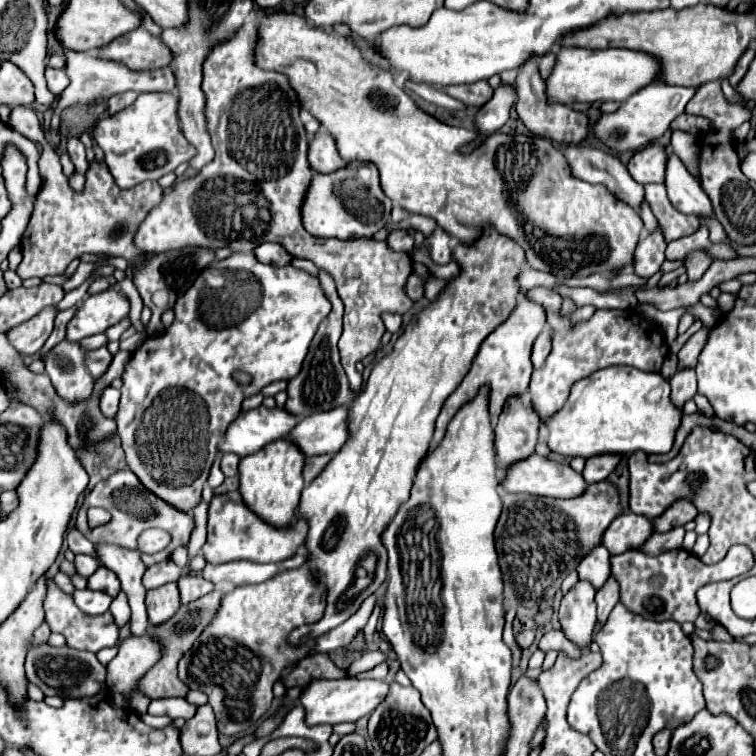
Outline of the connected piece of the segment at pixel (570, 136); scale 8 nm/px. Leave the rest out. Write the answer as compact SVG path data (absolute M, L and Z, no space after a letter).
M529 61L527 65L523 65L523 69L517 69L517 113L519 119L525 123L525 127L539 135L539 137L547 137L555 143L567 143L567 145L581 145L587 135L589 135L589 117L581 111L571 109L569 105L547 105L545 103L545 89L543 89L543 79L539 75L539 63L537 61Z

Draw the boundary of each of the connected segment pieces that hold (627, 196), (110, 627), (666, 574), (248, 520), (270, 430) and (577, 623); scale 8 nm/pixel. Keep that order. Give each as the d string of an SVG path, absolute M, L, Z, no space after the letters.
M567 147L565 157L575 177L589 183L601 183L635 211L641 209L645 199L643 185L627 173L627 167L619 161L619 157L593 147Z
M51 579L49 583L49 591L47 591L47 601L45 601L45 615L47 615L47 623L51 627L53 633L61 633L67 639L67 645L73 649L87 649L91 653L97 653L103 647L113 647L119 641L119 627L111 615L111 611L103 613L103 615L85 615L83 611L79 611L73 603L73 597L63 593Z
M735 545L729 549L725 559L715 565L705 565L697 555L685 549L671 549L659 555L647 555L643 551L627 551L623 555L611 557L611 575L619 581L621 603L631 611L651 621L673 619L677 623L695 621L699 615L699 605L695 593L699 587L739 577L753 567L753 555L747 547Z
M237 491L213 495L209 503L207 517L207 541L201 547L201 555L209 563L227 563L237 559L247 559L255 563L279 563L297 553L307 535L307 525L303 521L293 521L287 529L275 529L261 521L253 511L247 509Z
M257 407L241 413L227 429L225 443L219 445L225 453L235 453L239 457L257 453L261 447L285 437L295 425L299 417L287 413L287 409L267 409Z
M579 581L561 601L557 611L565 637L581 651L589 653L595 615L595 589L587 581Z

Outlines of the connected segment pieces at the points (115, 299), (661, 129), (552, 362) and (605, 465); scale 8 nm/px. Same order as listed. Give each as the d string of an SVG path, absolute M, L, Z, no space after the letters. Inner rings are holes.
M107 289L99 295L91 295L83 301L75 317L67 323L65 339L79 343L85 337L103 333L107 327L119 323L129 315L129 299L117 289Z
M667 83L645 85L643 89L639 89L639 93L631 95L619 111L603 115L595 125L595 135L601 143L609 147L611 153L623 153L623 151L633 153L645 147L649 141L661 137L665 131L669 131L669 123L685 111L685 105L695 95L695 89L699 87L679 87Z
M545 287L531 289L529 297L547 309L547 323L553 329L553 349L541 369L535 369L531 375L529 395L533 407L539 411L541 419L557 413L569 397L569 389L581 377L587 377L603 367L611 365L629 365L643 371L661 371L661 363L667 355L667 343L659 331L659 327L635 311L623 309L597 309L593 317L581 321L579 325L571 325L567 317L559 317L561 297L557 293L549 293Z
M591 457L585 463L583 469L583 479L587 483L595 483L595 481L603 481L607 479L607 475L617 467L617 463L621 461L621 457Z

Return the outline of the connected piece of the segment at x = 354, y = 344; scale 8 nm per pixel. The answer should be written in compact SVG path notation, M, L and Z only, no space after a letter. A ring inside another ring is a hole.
M247 21L239 27L237 35L227 43L215 47L203 65L203 93L207 97L205 117L207 131L211 135L211 143L215 149L215 159L207 163L195 177L185 177L181 183L173 185L173 191L163 195L163 201L151 209L145 217L143 225L139 225L135 233L135 247L147 253L163 253L183 247L207 247L219 249L229 247L231 253L243 251L251 253L261 243L279 243L287 249L289 255L299 259L313 261L319 269L331 273L337 283L337 293L341 295L343 287L343 335L339 339L341 365L347 373L351 389L359 394L363 379L356 369L357 361L365 355L373 353L381 347L381 337L385 333L385 325L381 321L381 313L405 313L411 309L411 299L405 295L403 287L407 277L413 271L413 261L409 253L395 253L387 249L385 241L377 239L319 239L309 235L301 223L301 203L305 191L311 181L311 167L307 163L307 135L303 123L299 119L301 107L295 91L289 87L285 75L275 71L263 71L255 67L253 53L257 47L257 21Z

